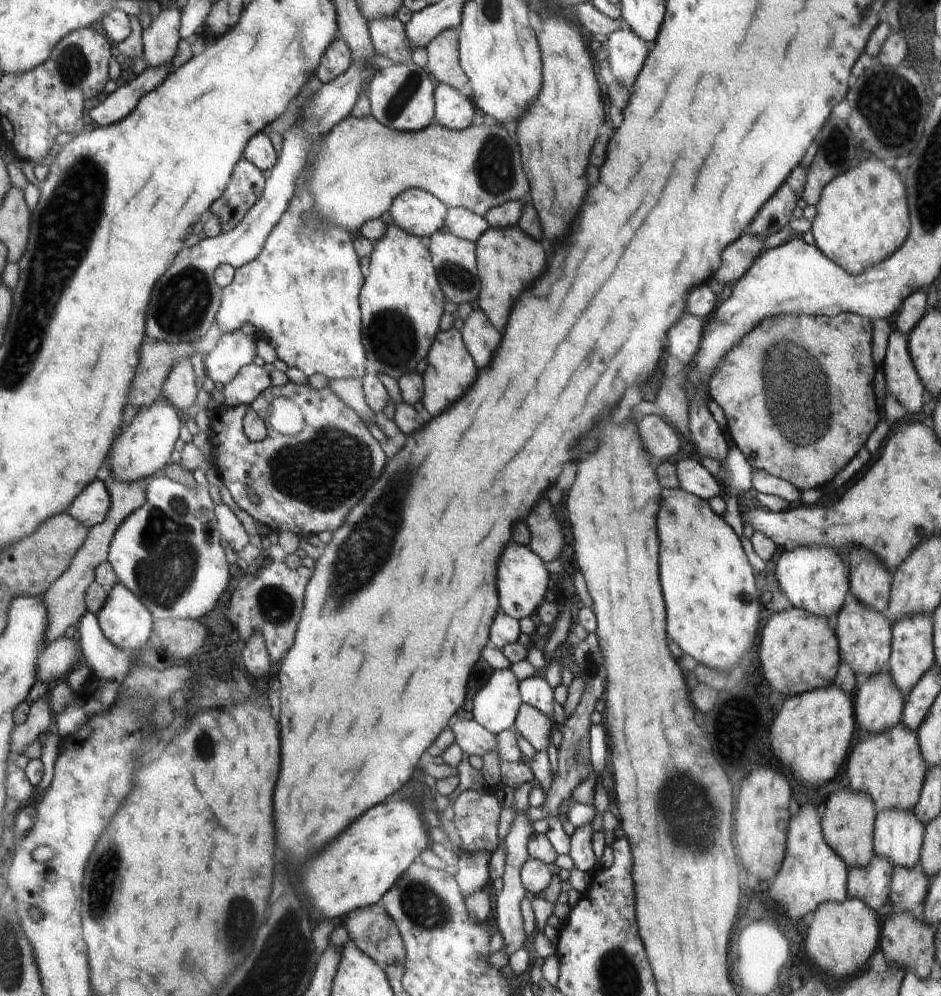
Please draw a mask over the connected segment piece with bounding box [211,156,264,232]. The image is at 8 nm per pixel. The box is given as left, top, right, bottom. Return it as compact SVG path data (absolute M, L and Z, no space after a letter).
M243 156L238 160L229 189L214 202L211 210L213 214L220 216L224 231L232 232L238 228L253 205L261 200L262 194L264 194L262 188L264 188L264 176L262 176L260 168L254 166L254 163L248 162Z

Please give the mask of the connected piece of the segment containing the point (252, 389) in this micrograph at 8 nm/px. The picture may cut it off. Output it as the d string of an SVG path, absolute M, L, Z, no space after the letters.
M255 363L249 364L240 370L228 386L223 386L226 397L224 404L230 408L236 408L240 404L252 404L270 386L268 371Z

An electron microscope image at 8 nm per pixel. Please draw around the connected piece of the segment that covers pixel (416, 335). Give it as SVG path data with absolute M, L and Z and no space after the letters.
M387 222L386 232L384 232L382 238L374 244L374 250L369 266L370 272L366 276L366 290L362 290L362 326L366 326L366 350L372 364L372 369L375 373L388 374L392 378L398 379L404 377L405 374L412 373L416 364L422 360L422 358L428 357L428 350L433 346L432 340L436 340L436 336L439 333L441 326L438 326L438 320L444 312L444 296L442 296L442 290L440 290L440 284L438 284L438 278L430 254L428 250L422 246L420 237L412 235L408 231L402 230L401 227L394 226L392 222Z

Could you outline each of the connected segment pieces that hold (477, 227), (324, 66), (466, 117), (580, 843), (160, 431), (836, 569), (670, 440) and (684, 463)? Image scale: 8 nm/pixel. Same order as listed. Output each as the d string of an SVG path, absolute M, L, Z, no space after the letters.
M449 207L445 225L450 234L466 238L470 242L477 242L478 238L491 227L483 216L462 207Z
M337 32L334 42L321 58L321 64L318 66L318 78L320 83L327 83L340 76L351 64L352 54L350 48L346 46L344 38L340 32Z
M438 83L437 123L450 130L464 130L472 124L472 118L474 118L472 102L462 98L454 87Z
M591 821L581 827L575 827L575 831L570 837L570 858L573 860L574 869L582 870L589 874L595 866L599 864L594 856L592 848L593 835Z
M162 399L152 408L142 410L136 416L136 420L120 434L114 443L112 448L112 472L114 476L120 482L130 486L134 482L150 483L155 478L166 474L170 460L172 460L172 452L181 438L184 427L180 413L166 399Z
M816 546L788 547L776 564L776 579L794 608L807 610L834 625L842 605L848 600L850 583L841 554L834 548Z
M646 416L640 422L640 434L644 438L644 446L654 456L654 464L660 464L662 460L680 452L678 434L662 417Z
M682 458L675 466L679 487L682 490L706 500L716 498L716 496L720 497L724 493L722 484L698 460Z

